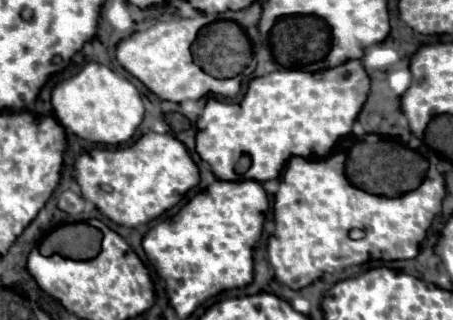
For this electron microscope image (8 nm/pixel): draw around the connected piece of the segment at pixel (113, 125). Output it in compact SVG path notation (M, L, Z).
M87 63L73 77L59 81L51 91L51 105L57 121L65 129L81 139L103 145L119 145L129 141L145 113L135 85L99 63Z

